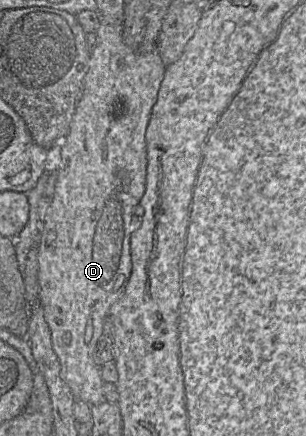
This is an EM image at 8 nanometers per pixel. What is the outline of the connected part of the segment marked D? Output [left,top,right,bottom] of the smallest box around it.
[37,22,166,406]

